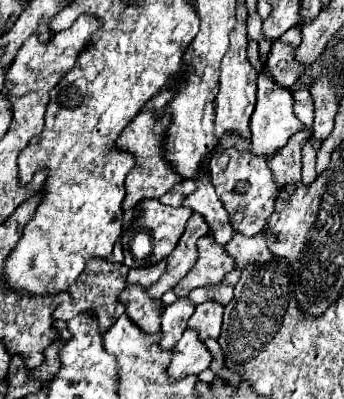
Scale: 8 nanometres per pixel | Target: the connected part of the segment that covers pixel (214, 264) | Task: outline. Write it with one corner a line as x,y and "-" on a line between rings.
209,234
197,240
197,262
191,272
173,288
179,298
187,296
193,288
215,286
227,272
233,270
233,258

